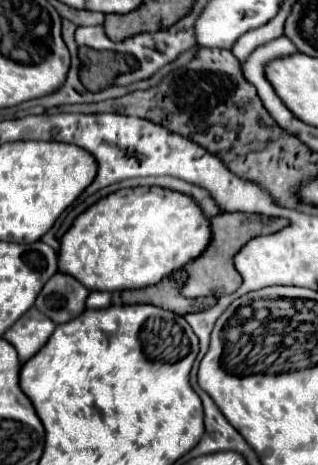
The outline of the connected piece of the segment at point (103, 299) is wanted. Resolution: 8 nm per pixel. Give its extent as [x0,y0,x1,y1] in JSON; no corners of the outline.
[87,292,111,308]

